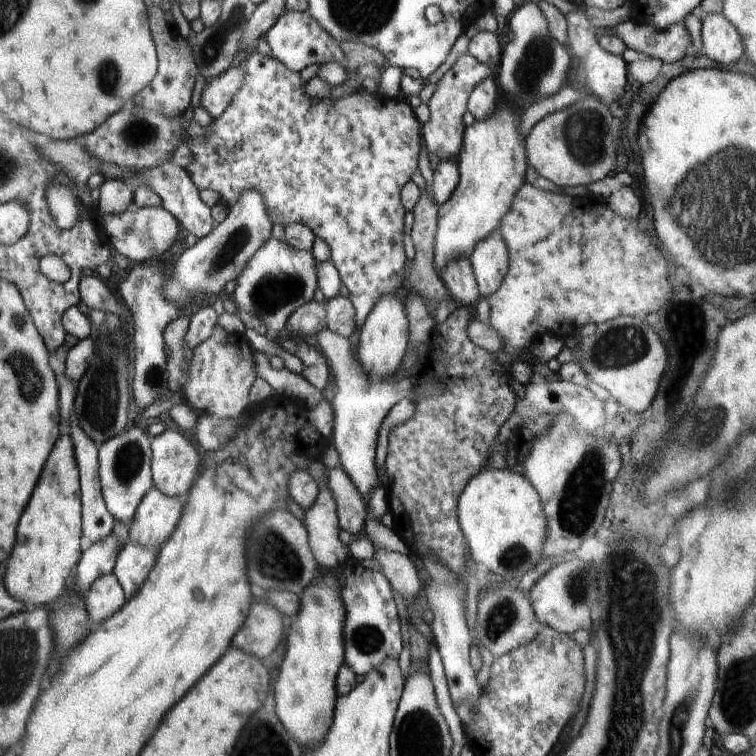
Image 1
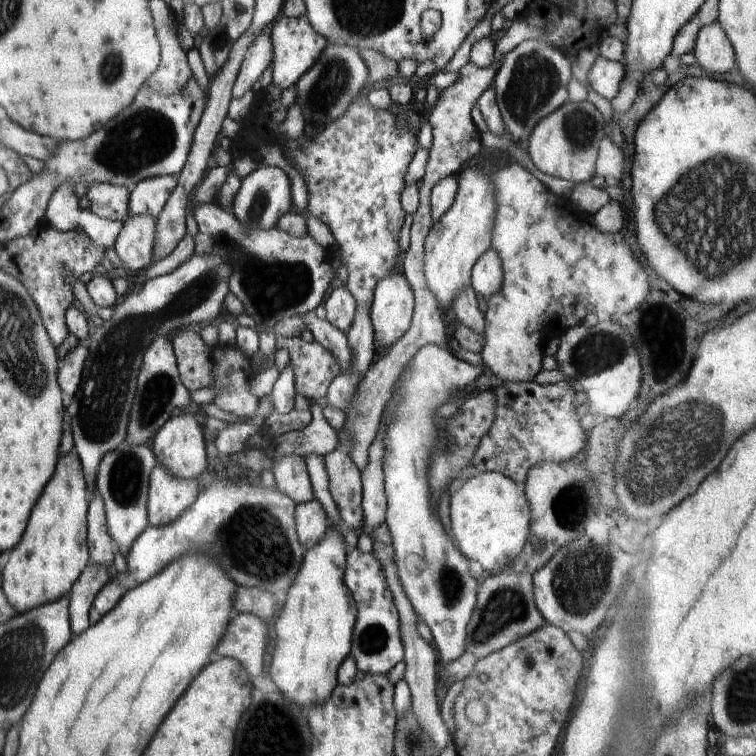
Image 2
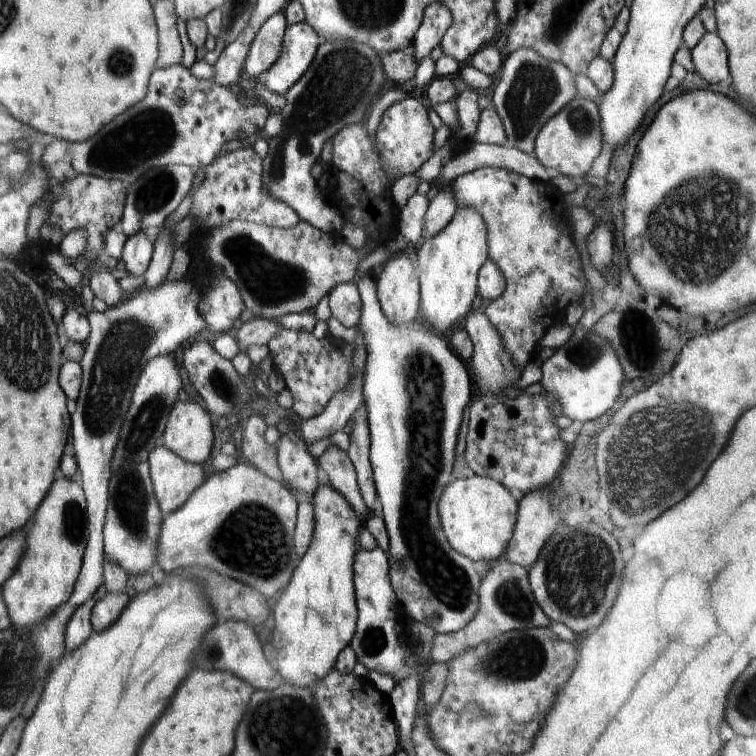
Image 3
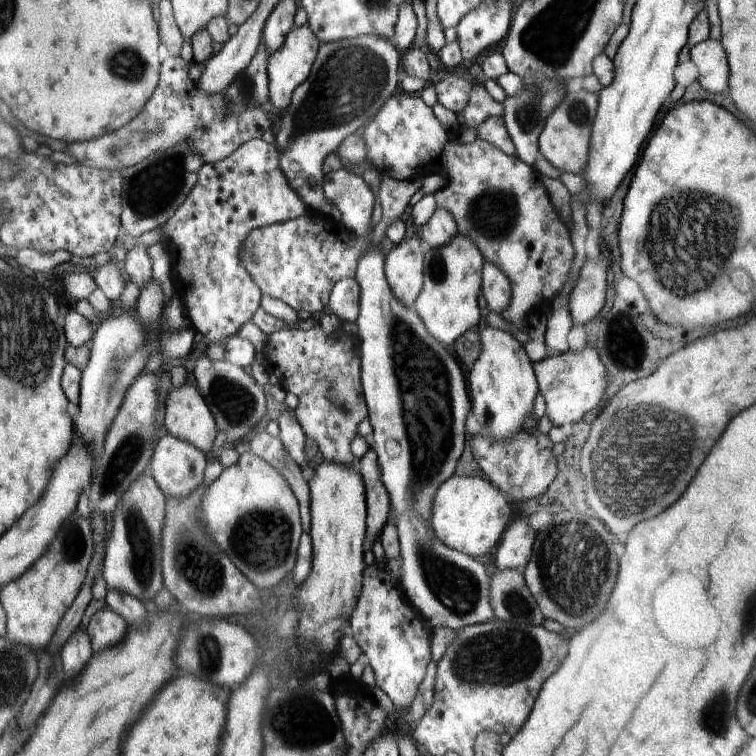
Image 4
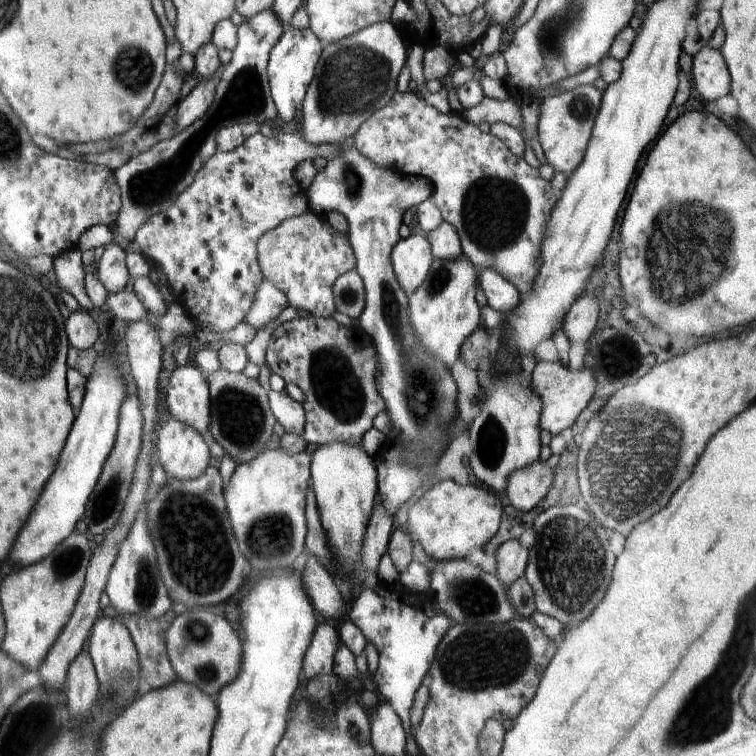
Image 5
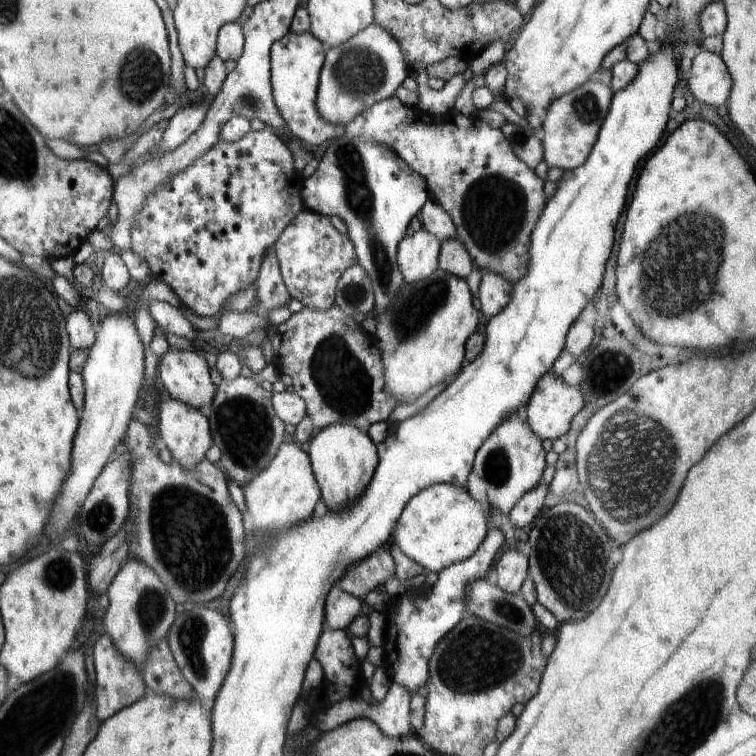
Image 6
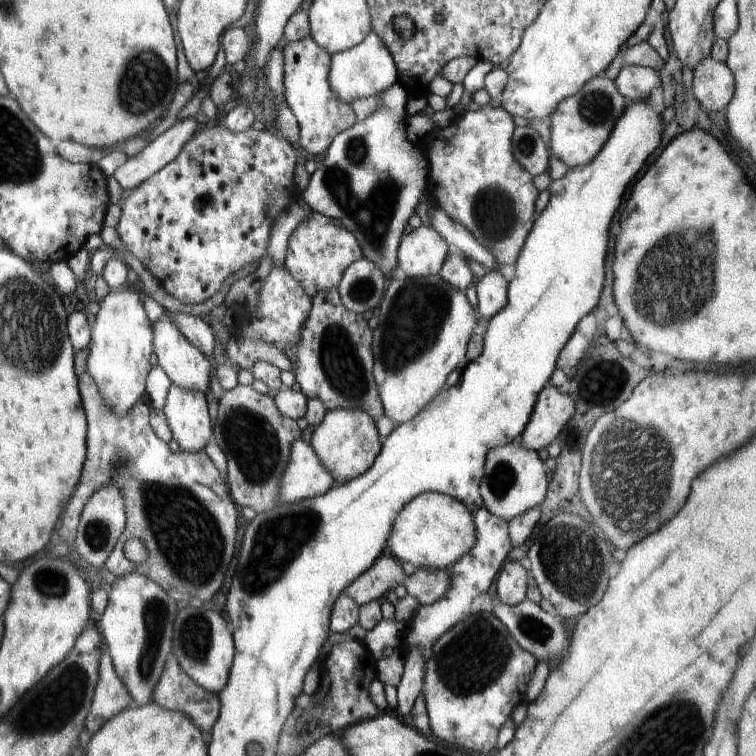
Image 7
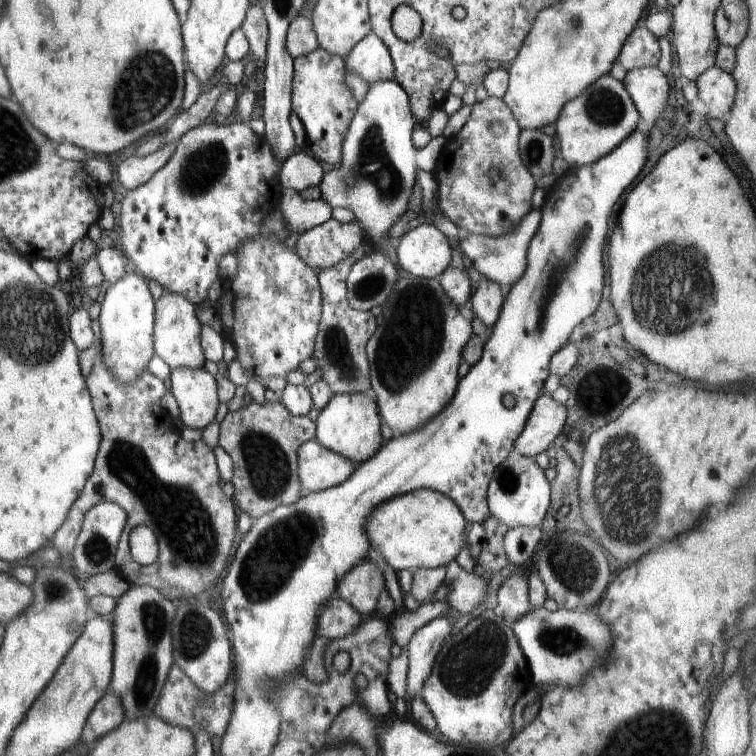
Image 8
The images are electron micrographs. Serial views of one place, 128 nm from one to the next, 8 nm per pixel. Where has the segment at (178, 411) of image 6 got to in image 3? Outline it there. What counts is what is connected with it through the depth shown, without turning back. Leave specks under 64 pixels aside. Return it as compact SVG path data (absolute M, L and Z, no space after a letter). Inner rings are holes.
M163 444L147 460L154 494L163 518L177 511L205 481L201 464L190 464Z

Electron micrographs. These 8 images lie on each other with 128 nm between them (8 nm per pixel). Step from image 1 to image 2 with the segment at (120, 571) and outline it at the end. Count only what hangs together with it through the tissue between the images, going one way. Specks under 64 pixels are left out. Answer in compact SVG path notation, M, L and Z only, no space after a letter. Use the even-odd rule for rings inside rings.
M238 475L237 478L216 476L208 486L203 482L190 510L176 522L170 526L146 527L134 540L130 552L124 554L127 586L150 580L168 564L186 556L186 552L198 552L216 562L236 584L268 592L288 590L294 574L300 572L305 553L296 530L297 504L278 489L270 490L260 482L250 483L248 477Z

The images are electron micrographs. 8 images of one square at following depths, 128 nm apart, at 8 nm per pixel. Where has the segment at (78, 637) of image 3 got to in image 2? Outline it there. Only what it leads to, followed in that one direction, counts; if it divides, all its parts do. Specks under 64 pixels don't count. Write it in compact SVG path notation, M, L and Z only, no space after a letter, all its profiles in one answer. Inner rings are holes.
M90 562L89 566L82 572L80 578L74 583L70 590L70 604L68 612L70 617L70 628L74 634L84 632L90 621L88 612L94 602L94 596L97 592L110 581L112 577L110 569L106 566L96 566Z

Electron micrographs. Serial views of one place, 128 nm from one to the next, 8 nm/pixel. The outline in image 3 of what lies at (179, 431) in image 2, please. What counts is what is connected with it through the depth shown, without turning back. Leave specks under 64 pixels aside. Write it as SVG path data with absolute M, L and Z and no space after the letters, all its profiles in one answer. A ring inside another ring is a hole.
M176 402L165 424L163 445L190 464L204 464L214 442L214 428L208 415L196 402Z

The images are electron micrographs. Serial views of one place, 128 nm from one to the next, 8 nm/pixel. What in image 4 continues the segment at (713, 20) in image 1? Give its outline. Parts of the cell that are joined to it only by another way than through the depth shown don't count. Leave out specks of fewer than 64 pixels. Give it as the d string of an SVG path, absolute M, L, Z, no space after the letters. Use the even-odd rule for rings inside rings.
M706 39L691 47L691 61L698 67L698 82L706 92L720 94L729 87L728 61L721 42Z

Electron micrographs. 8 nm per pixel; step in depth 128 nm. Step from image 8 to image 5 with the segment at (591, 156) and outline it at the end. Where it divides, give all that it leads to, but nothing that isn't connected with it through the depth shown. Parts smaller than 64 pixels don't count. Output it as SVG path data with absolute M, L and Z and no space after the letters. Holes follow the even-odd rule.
M593 84L580 85L569 90L541 99L538 121L539 141L548 164L555 171L571 175L582 162L592 128L602 104L602 94Z

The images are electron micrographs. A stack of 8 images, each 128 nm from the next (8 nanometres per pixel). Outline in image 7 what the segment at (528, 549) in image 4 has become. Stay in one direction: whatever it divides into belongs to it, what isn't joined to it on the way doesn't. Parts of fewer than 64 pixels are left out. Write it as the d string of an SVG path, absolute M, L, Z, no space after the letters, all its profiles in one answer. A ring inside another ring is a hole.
M518 560L508 562L504 568L498 572L496 580L497 596L510 606L526 599L528 571Z

